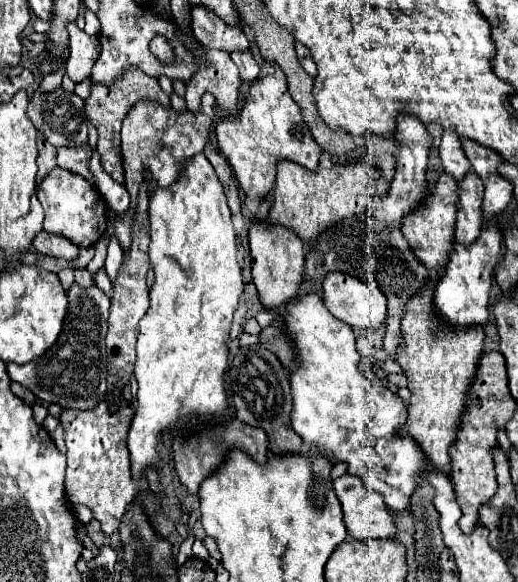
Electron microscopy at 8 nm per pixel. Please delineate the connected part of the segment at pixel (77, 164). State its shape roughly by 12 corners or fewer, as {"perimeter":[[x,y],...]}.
{"perimeter":[[82,147],[57,149],[57,165],[90,179],[90,151]]}

